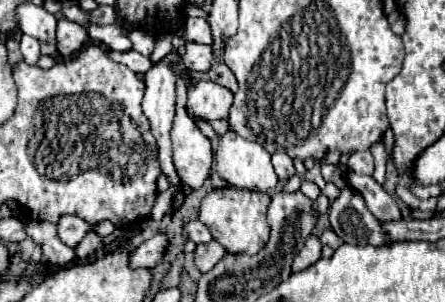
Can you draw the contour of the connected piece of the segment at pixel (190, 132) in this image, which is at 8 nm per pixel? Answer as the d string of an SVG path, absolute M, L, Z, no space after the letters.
M177 65L177 103L175 103L175 121L173 121L173 129L171 129L171 143L173 143L173 163L175 169L179 173L179 179L183 181L183 185L191 187L191 189L199 189L203 185L203 181L211 175L211 163L213 163L213 151L211 151L211 141L199 131L199 127L195 125L193 117L187 113L185 107L185 99L187 99L187 87L185 81L181 77L183 67Z

